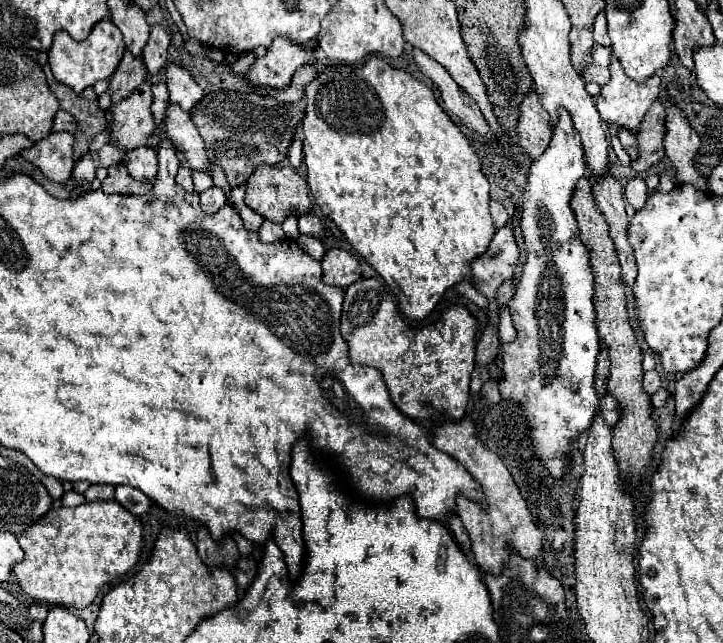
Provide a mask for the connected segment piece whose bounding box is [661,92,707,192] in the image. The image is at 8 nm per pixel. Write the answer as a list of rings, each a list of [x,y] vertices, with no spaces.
[[[665,92],[661,98],[665,110],[667,110],[667,134],[663,140],[663,148],[667,158],[673,162],[677,174],[677,182],[681,184],[693,184],[699,190],[707,190],[707,180],[701,176],[701,172],[693,166],[693,156],[699,148],[699,136],[689,126],[685,114],[681,108],[675,106],[675,100]]]

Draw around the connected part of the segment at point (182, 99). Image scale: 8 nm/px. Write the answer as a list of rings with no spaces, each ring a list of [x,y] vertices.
[[[177,64],[167,66],[167,88],[169,88],[169,102],[181,106],[187,114],[205,96],[203,88],[189,76],[189,72]]]

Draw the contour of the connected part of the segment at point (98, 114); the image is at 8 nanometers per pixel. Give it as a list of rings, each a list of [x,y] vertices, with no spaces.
[[[49,64],[43,66],[43,72],[47,76],[51,92],[61,102],[61,110],[73,114],[75,120],[77,120],[77,130],[75,130],[75,142],[73,145],[73,158],[76,162],[83,154],[89,151],[91,138],[106,129],[105,112],[99,108],[97,94],[95,94],[93,88],[85,88],[81,94],[77,94],[71,88],[67,88],[65,84],[61,84],[61,82],[57,82],[53,78]]]

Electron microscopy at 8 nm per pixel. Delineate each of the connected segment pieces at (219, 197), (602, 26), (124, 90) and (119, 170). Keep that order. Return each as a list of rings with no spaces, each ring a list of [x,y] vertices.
[[[211,186],[209,190],[201,192],[199,194],[201,198],[201,208],[207,212],[207,214],[215,214],[219,208],[225,206],[227,198],[225,198],[225,192],[219,188],[219,186]]]
[[[604,10],[599,12],[599,14],[597,14],[597,18],[595,18],[593,38],[595,38],[595,42],[601,46],[606,46],[607,48],[611,46],[611,40],[609,36],[607,36],[607,20]]]
[[[125,52],[117,72],[109,80],[111,104],[117,104],[123,98],[127,98],[145,78],[147,78],[147,70],[141,56],[131,56],[131,52]]]
[[[115,164],[109,168],[107,180],[107,194],[143,194],[145,182],[137,182],[131,178],[123,164]]]

